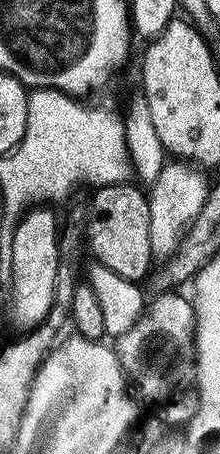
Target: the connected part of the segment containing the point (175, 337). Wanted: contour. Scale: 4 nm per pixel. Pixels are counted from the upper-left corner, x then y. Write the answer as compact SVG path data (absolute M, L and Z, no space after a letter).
M183 293L156 294L150 300L143 320L117 341L120 365L133 380L137 391L139 386L138 394L151 403L171 405L197 379L195 305L188 296L186 299L179 294Z

